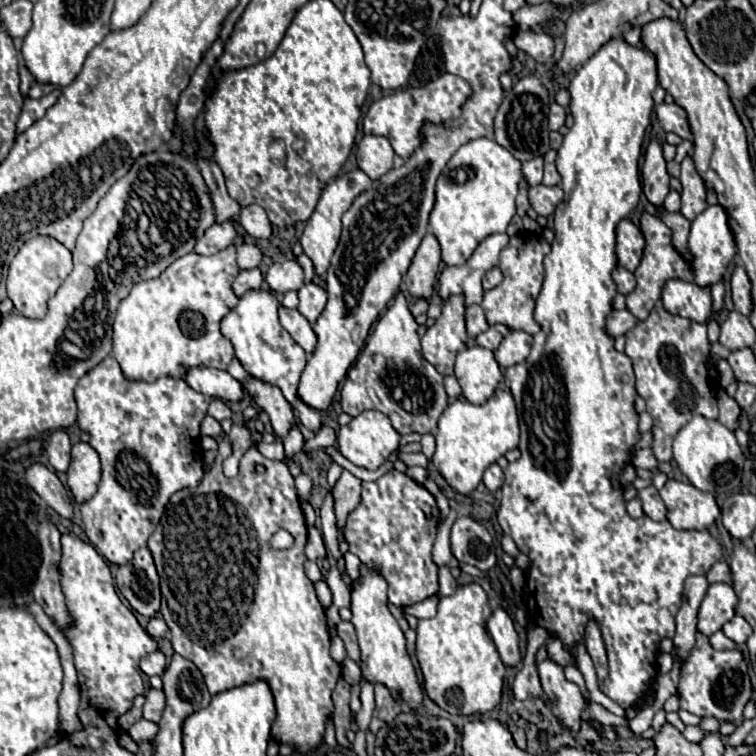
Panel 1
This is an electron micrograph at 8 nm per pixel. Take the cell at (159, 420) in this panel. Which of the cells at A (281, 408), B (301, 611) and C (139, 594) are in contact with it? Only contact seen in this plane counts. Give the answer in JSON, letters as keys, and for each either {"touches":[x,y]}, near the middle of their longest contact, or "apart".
{"A":"apart","B":{"touches":[168,503]},"C":{"touches":[132,556]}}

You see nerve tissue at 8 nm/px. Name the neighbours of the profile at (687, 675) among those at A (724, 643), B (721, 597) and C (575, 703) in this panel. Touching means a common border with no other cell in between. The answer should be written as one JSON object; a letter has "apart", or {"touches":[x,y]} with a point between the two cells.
{"A":{"touches":[720,649]},"B":{"touches":[703,633]},"C":"apart"}

